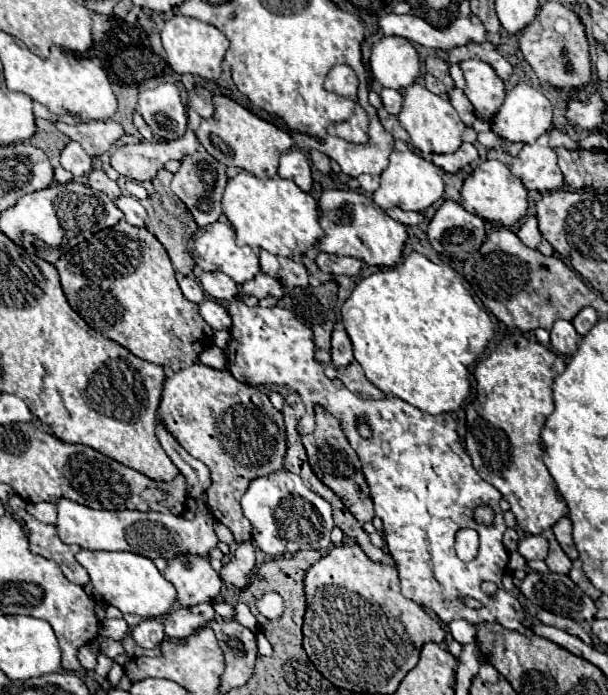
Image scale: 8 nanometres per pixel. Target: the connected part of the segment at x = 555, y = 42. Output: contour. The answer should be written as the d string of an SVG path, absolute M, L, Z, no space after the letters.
M545 3L535 21L519 33L519 49L537 77L553 89L583 91L591 81L589 43L579 17L561 3Z

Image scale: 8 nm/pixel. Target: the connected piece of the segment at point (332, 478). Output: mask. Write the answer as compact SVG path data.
M315 407L315 417L317 417L317 429L311 435L301 437L301 441L303 441L305 449L307 449L309 465L313 467L315 475L331 491L335 491L341 497L341 501L345 503L345 507L353 513L353 517L359 523L371 521L375 517L375 507L373 507L373 499L371 499L371 493L369 493L369 485L367 485L363 469L361 469L359 455L353 451L353 447L345 439L343 431L341 431L341 425L339 425L339 419L335 419L323 407Z

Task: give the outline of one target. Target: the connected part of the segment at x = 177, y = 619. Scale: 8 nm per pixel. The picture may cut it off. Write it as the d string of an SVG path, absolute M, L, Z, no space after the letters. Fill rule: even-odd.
M211 603L195 607L177 607L163 617L163 627L169 637L189 637L199 625L209 623L215 617Z

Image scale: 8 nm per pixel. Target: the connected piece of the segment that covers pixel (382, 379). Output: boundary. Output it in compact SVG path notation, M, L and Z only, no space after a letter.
M415 251L391 271L379 271L361 279L343 303L341 319L353 343L353 355L367 379L385 395L399 397L431 415L453 413L463 405L471 393L469 365L484 355L487 341L493 337L491 317L465 289L463 277L453 267L437 265Z

